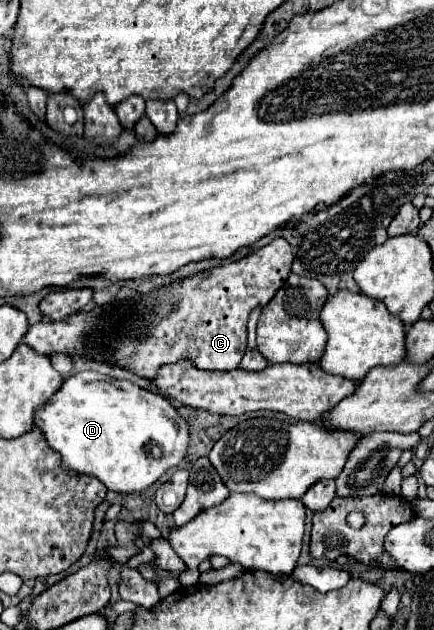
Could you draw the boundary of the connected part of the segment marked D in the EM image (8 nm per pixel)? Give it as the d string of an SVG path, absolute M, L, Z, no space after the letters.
M93 370L71 374L57 394L35 410L35 414L49 446L63 456L67 468L97 476L115 492L139 492L151 486L163 472L183 460L189 446L187 420L179 416L165 396L145 390L129 380L117 380Z

